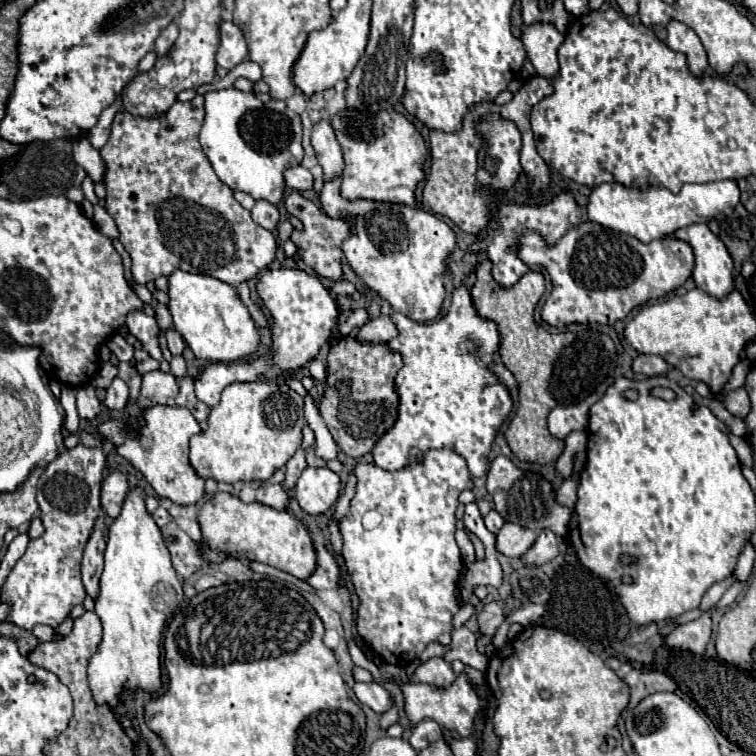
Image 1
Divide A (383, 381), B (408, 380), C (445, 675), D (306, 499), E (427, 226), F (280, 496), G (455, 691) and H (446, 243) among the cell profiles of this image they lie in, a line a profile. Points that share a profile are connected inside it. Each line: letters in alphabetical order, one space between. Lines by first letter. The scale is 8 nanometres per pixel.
A
B
C
D
E H
F
G

